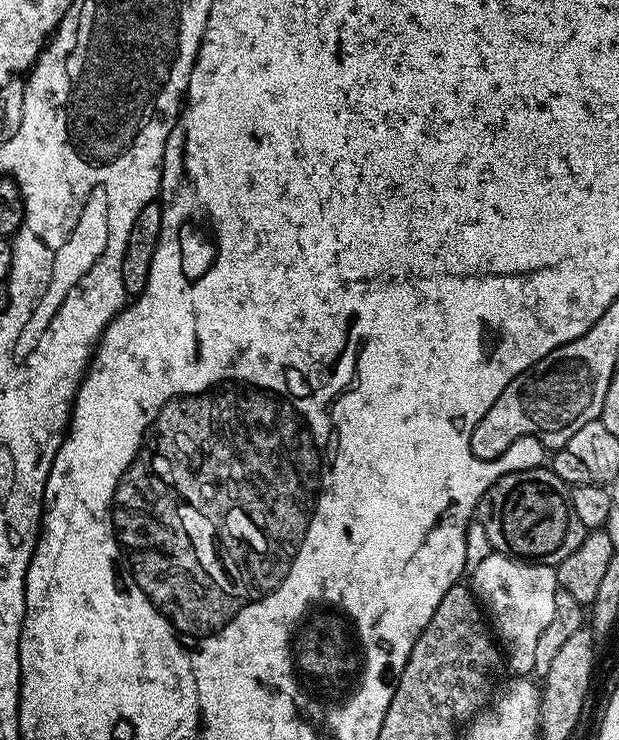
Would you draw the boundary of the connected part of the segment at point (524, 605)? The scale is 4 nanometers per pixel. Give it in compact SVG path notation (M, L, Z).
M493 554L482 558L482 562L471 569L471 575L470 587L486 613L491 631L499 637L498 644L502 649L503 659L504 656L508 659L509 670L520 678L535 673L534 654L538 651L538 638L542 638L542 630L546 630L548 623L554 619L554 594L558 590L555 567L550 564L521 562L508 554Z

